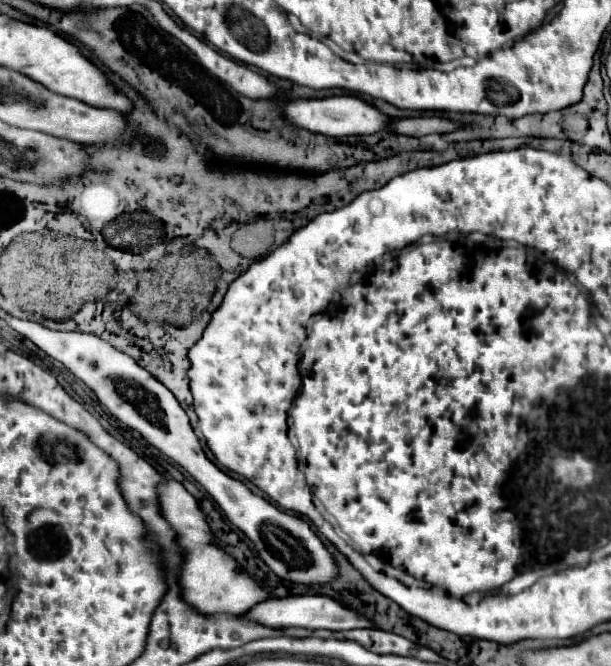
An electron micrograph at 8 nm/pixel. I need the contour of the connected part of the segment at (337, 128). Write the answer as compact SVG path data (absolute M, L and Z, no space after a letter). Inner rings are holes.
M333 96L333 98L323 98L323 100L287 100L283 106L283 114L287 120L295 122L295 126L299 128L307 128L311 132L317 134L325 134L325 136L355 136L355 134L375 134L375 132L383 132L389 130L387 124L391 124L391 118L387 114L383 114L381 110L377 110L375 106L367 104L365 100L357 98L357 96Z

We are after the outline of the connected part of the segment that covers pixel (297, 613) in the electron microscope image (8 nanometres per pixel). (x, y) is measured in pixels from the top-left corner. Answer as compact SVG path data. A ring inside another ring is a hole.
M289 596L289 598L269 598L265 602L255 604L249 612L245 612L243 616L247 616L247 620L269 626L269 628L309 628L309 630L317 630L317 628L327 628L327 630L353 630L353 628L365 628L371 624L367 624L367 620L359 620L359 616L355 616L355 612L347 612L347 608L343 608L341 604L337 604L335 600L327 598L327 596Z

